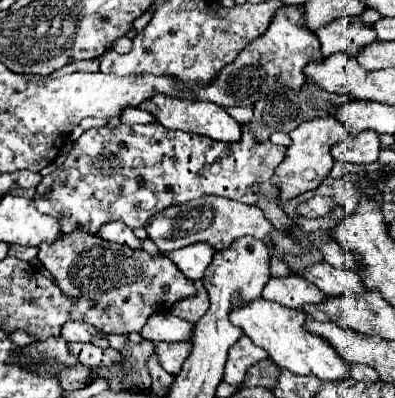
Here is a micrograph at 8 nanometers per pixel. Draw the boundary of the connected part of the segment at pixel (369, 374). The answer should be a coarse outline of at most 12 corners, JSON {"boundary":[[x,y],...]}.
{"boundary":[[347,362],[349,376],[361,382],[377,382],[379,374],[367,364]]}

